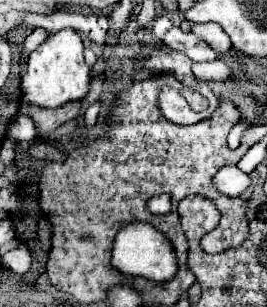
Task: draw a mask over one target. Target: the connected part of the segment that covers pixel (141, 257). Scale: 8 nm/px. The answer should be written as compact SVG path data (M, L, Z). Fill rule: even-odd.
M132 223L120 229L120 233L114 239L114 251L112 251L112 265L122 271L124 275L140 275L150 281L168 281L176 275L176 255L172 251L170 241L158 233L152 225L146 223Z

